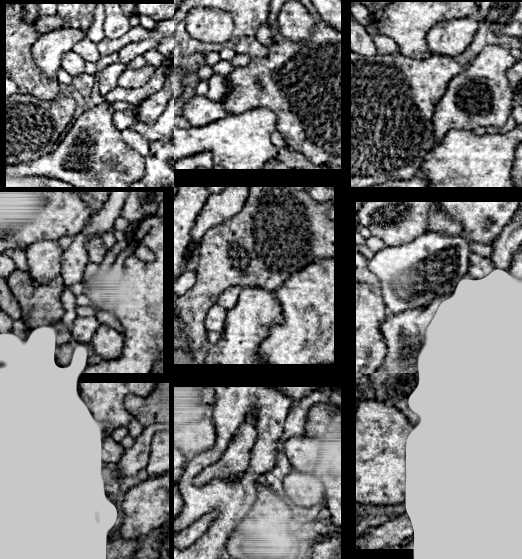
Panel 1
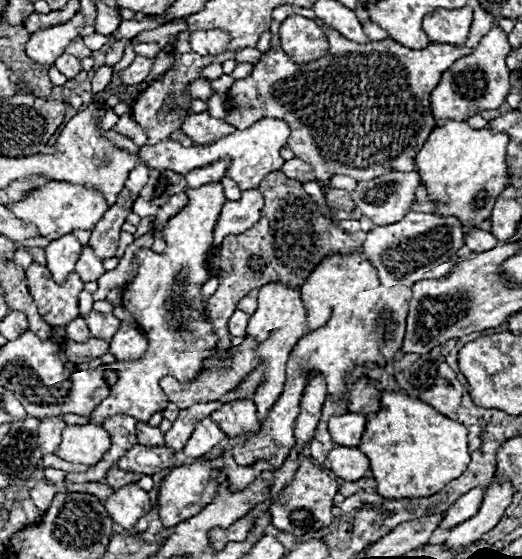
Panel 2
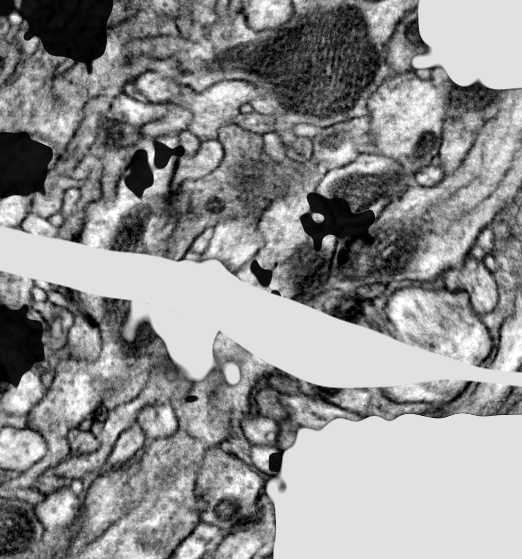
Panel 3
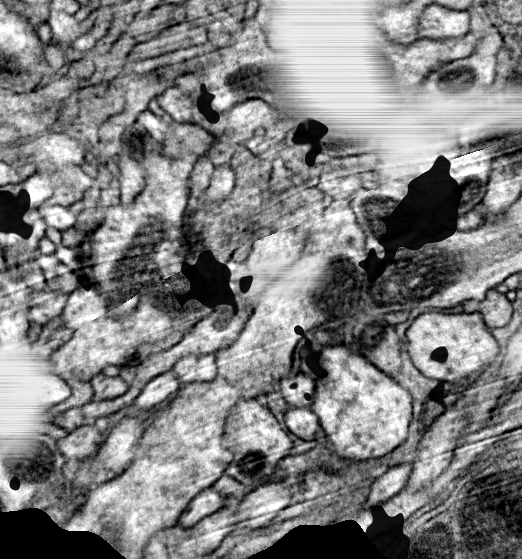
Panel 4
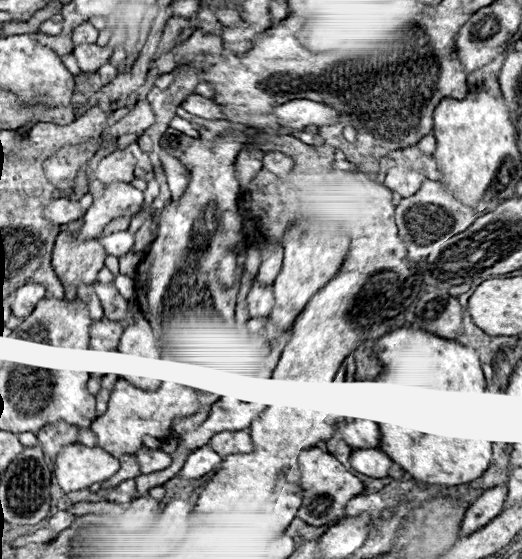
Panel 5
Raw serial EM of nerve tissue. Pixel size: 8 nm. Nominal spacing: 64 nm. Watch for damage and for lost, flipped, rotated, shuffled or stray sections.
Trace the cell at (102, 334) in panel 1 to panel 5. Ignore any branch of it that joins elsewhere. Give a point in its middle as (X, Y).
(138, 349)

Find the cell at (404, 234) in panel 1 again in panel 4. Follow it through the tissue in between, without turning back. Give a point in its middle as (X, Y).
(339, 181)

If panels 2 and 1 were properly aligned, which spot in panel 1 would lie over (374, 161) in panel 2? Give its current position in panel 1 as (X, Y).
(375, 170)

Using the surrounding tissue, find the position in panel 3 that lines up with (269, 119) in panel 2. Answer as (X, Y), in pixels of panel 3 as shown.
(228, 80)

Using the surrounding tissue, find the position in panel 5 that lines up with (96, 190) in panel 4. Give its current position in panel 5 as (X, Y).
(149, 200)

